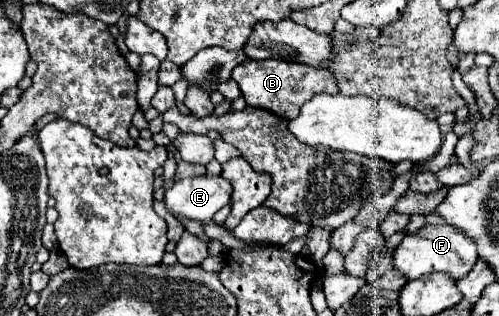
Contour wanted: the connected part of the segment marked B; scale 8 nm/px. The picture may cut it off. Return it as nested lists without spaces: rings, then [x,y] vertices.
[[[246,59],[232,71],[232,79],[240,85],[248,105],[270,109],[284,119],[294,119],[298,115],[300,105],[306,103],[314,93],[322,91],[330,95],[338,93],[338,85],[330,71],[302,63],[286,63],[278,59],[264,59],[264,61]]]

